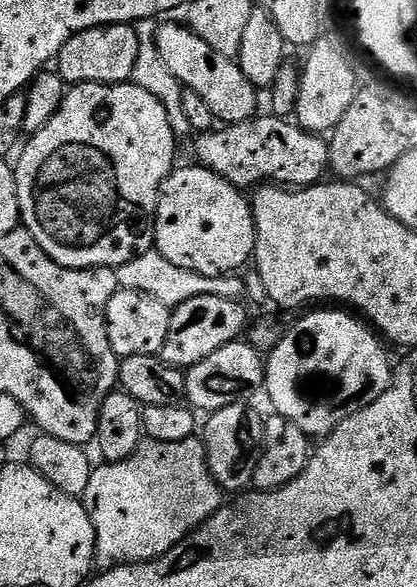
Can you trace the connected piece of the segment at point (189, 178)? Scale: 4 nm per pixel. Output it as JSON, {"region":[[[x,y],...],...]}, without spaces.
{"region":[[[192,164],[174,169],[161,186],[157,201],[157,223],[153,226],[155,249],[171,264],[187,268],[208,278],[224,278],[238,273],[240,266],[250,265],[257,249],[257,229],[253,219],[253,208],[248,197],[245,198],[238,187],[232,186],[226,178],[200,164]]]}

